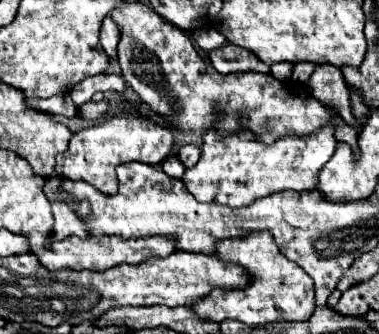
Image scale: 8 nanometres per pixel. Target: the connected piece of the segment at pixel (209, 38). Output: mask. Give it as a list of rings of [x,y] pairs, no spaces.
[[[212,27],[210,29],[198,29],[198,31],[194,31],[194,41],[204,51],[218,49],[218,47],[222,47],[226,43],[226,39],[218,31],[214,31]]]

